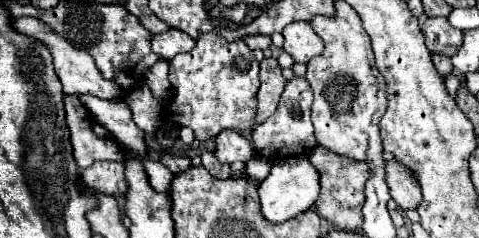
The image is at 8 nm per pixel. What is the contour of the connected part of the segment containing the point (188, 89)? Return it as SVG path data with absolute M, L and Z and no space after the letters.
M202 34L188 54L170 60L170 84L174 98L166 108L166 118L178 126L190 126L200 142L214 138L222 130L248 132L256 124L258 60L242 40L228 42L218 34Z

